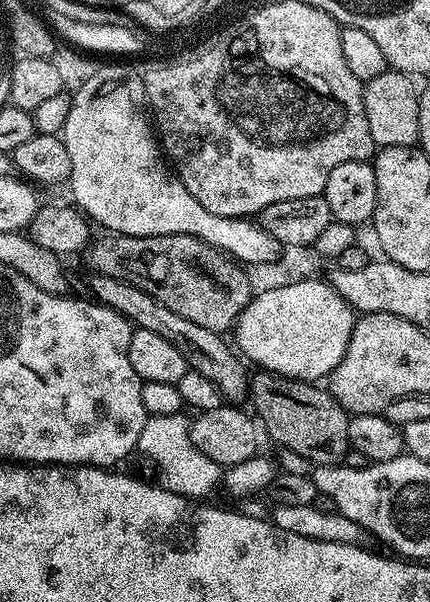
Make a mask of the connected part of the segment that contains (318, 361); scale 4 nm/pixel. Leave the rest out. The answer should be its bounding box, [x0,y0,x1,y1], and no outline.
[251,280,357,383]

